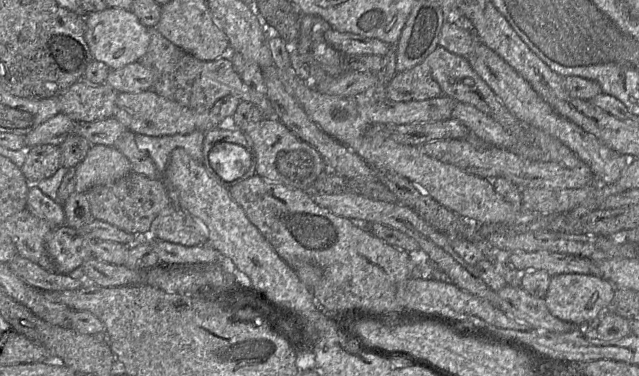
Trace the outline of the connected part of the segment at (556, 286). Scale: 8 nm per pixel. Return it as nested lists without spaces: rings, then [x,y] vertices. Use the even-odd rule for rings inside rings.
[[[559,274],[551,276],[544,301],[550,313],[560,320],[585,326],[608,309],[615,286],[608,280],[588,274]]]

